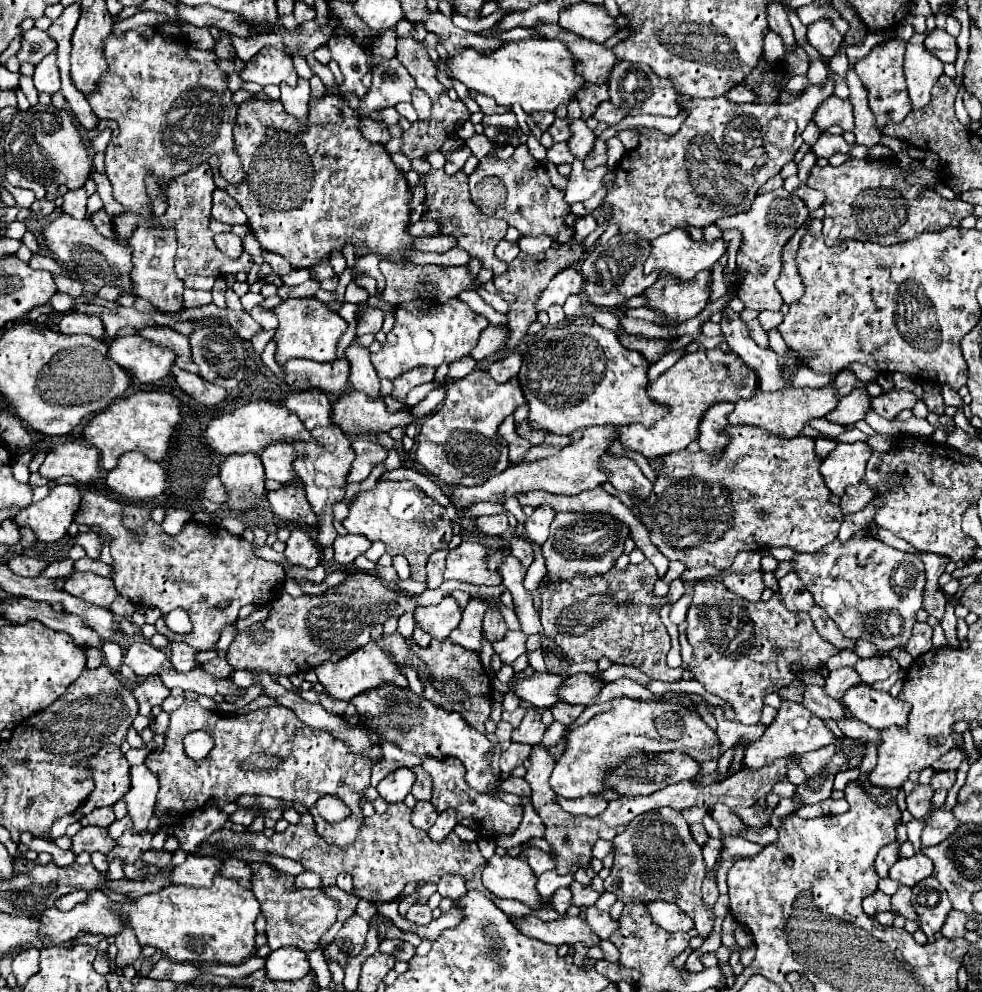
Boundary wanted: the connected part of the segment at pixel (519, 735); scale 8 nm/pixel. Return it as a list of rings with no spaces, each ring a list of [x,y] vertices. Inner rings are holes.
[[[529,707],[525,713],[525,719],[521,725],[513,731],[515,743],[527,743],[527,745],[539,745],[545,735],[545,725],[541,721],[541,711],[537,707]]]

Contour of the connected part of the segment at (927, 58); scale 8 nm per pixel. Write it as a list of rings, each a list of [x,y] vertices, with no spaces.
[[[917,33],[907,43],[905,53],[905,77],[913,109],[921,109],[931,99],[931,87],[943,75],[943,61],[937,61],[925,49],[925,33]]]

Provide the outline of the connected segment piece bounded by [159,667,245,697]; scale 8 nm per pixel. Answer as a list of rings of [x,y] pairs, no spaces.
[[[163,669],[159,673],[161,681],[173,689],[173,687],[181,687],[183,691],[195,691],[199,695],[207,695],[207,697],[215,697],[217,693],[223,695],[223,697],[229,697],[229,695],[243,695],[245,691],[237,685],[233,685],[233,679],[217,679],[209,673],[205,673],[203,669],[193,669],[189,673],[177,673],[175,669]]]

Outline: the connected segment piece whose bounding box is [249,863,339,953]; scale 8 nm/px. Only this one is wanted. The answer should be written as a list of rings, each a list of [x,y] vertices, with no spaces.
[[[249,863],[253,871],[253,893],[261,903],[261,913],[267,919],[267,943],[271,949],[285,945],[299,947],[309,953],[319,947],[321,935],[335,923],[339,905],[325,897],[321,889],[293,889],[293,875],[277,873],[267,863]]]

